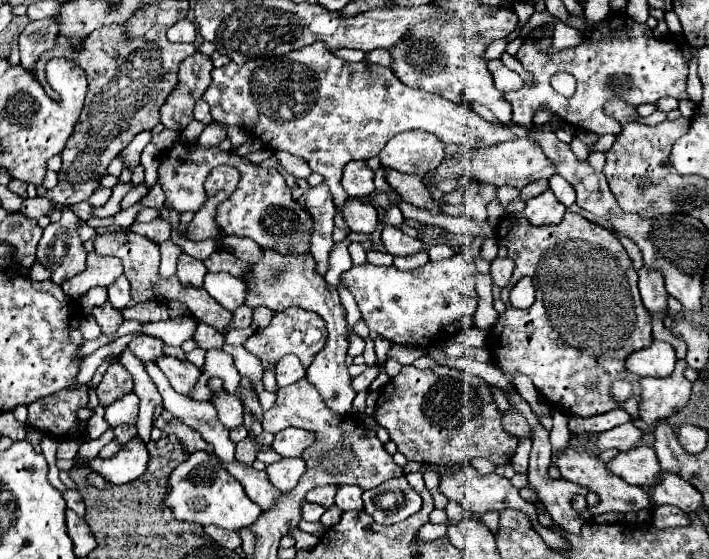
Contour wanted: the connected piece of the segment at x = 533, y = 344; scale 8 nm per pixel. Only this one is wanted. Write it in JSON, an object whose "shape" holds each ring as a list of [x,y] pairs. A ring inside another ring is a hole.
{"shape":[[[520,212],[506,214],[496,228],[498,242],[508,248],[508,256],[516,262],[514,274],[508,286],[502,290],[502,300],[506,302],[506,312],[498,316],[492,332],[490,332],[490,354],[496,360],[498,368],[514,380],[514,374],[526,374],[538,394],[556,406],[566,416],[598,416],[610,412],[614,408],[624,408],[632,420],[640,418],[640,376],[626,370],[626,358],[652,344],[652,318],[644,308],[638,294],[638,274],[632,268],[632,260],[626,254],[624,246],[616,238],[612,230],[606,230],[578,214],[566,212],[562,222],[556,226],[530,226],[526,220],[518,220]],[[522,276],[530,276],[536,288],[536,302],[528,310],[514,308],[506,298],[510,290]],[[616,378],[628,378],[634,386],[632,396],[616,404],[610,394],[610,384]]]}

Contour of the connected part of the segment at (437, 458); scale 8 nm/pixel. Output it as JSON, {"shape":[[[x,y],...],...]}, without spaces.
{"shape":[[[412,364],[402,366],[382,388],[374,420],[388,430],[398,452],[420,464],[470,464],[470,460],[480,456],[498,466],[508,464],[518,446],[518,440],[502,430],[500,410],[494,406],[488,384],[448,366],[426,370]]]}

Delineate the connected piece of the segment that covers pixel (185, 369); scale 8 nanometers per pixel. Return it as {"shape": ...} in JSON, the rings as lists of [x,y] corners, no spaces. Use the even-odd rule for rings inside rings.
{"shape":[[[160,356],[160,360],[156,362],[160,366],[160,370],[166,374],[166,378],[170,380],[172,388],[178,394],[190,396],[192,388],[196,386],[196,382],[202,376],[202,370],[196,368],[194,364],[190,364],[188,360],[178,360],[178,358],[170,358],[170,356]]]}

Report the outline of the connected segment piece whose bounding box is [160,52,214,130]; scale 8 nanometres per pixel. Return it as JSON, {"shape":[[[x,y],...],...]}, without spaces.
{"shape":[[[194,52],[180,64],[178,87],[168,96],[160,109],[161,123],[165,128],[184,130],[194,120],[195,103],[204,94],[212,80],[212,58]]]}

